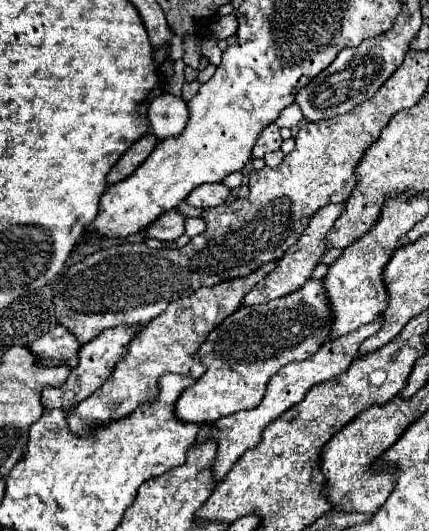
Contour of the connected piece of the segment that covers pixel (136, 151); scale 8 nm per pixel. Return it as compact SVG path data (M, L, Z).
M153 134L141 136L141 138L117 160L117 164L111 168L111 172L107 174L107 184L111 186L111 184L117 184L117 182L125 180L127 176L131 176L133 170L153 152L155 144L157 144L157 138L155 138Z

